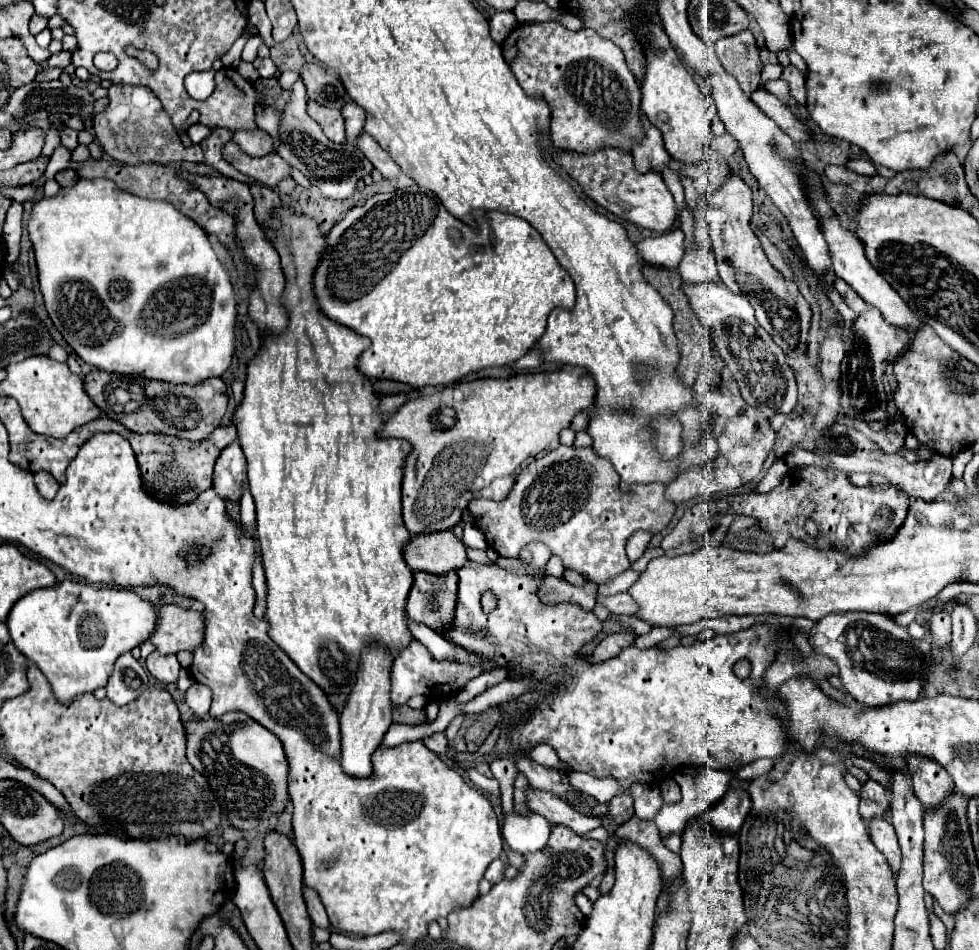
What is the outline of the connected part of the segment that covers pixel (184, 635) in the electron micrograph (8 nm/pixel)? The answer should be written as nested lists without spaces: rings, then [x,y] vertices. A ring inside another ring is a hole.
[[[160,606],[160,620],[150,636],[150,642],[156,646],[160,654],[178,654],[180,650],[194,652],[202,640],[204,640],[204,614],[194,612],[194,610],[184,610],[180,606]]]

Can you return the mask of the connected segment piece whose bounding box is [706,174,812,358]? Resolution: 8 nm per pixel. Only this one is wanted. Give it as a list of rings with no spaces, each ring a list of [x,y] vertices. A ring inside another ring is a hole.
[[[728,174],[726,182],[720,188],[708,192],[708,202],[710,204],[706,220],[710,224],[710,238],[716,250],[720,280],[734,294],[740,294],[740,290],[746,294],[752,308],[756,310],[756,320],[768,334],[772,334],[772,340],[776,344],[782,344],[792,358],[804,358],[812,310],[804,300],[804,296],[798,292],[798,286],[792,280],[786,280],[768,262],[760,246],[760,240],[750,230],[750,218],[752,218],[750,186],[746,186],[746,182],[740,180],[738,174]]]

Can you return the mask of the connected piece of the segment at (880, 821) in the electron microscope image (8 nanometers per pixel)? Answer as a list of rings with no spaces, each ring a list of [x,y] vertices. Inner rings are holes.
[[[886,816],[872,820],[870,838],[872,838],[874,846],[886,856],[886,860],[894,872],[894,878],[896,878],[896,872],[900,870],[900,846],[896,844],[896,832],[894,832],[892,824],[886,820]]]

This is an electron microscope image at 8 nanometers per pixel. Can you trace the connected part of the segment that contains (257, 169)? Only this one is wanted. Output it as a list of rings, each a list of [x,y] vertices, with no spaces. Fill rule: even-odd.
[[[232,140],[224,144],[222,154],[226,162],[230,162],[236,170],[240,170],[246,176],[252,176],[256,182],[270,186],[270,188],[276,188],[282,178],[290,176],[290,166],[278,154],[252,158],[246,152],[242,152]]]

